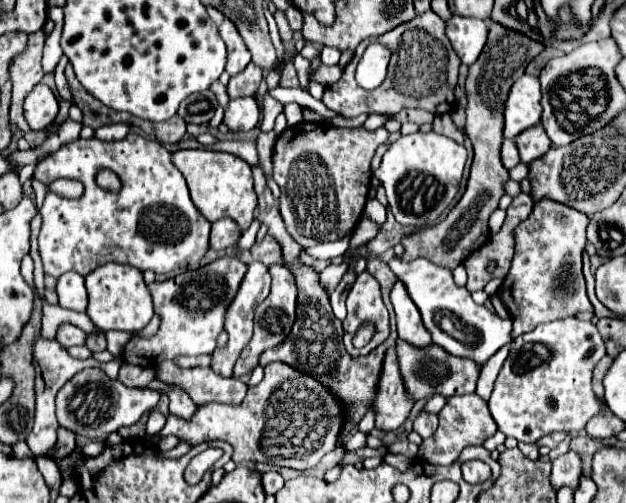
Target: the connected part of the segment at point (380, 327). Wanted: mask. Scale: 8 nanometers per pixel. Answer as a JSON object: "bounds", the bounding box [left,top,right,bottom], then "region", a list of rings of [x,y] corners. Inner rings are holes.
{"bounds":[342,271,390,357],"region":[[[364,271],[356,277],[356,281],[354,281],[350,293],[348,293],[346,307],[348,307],[348,315],[342,322],[343,343],[350,355],[354,355],[354,357],[366,355],[372,349],[376,349],[380,343],[386,341],[386,337],[390,335],[388,309],[382,301],[378,281],[368,271]],[[366,323],[374,325],[374,337],[362,349],[354,349],[352,339],[360,331],[360,327],[366,325]]]}

